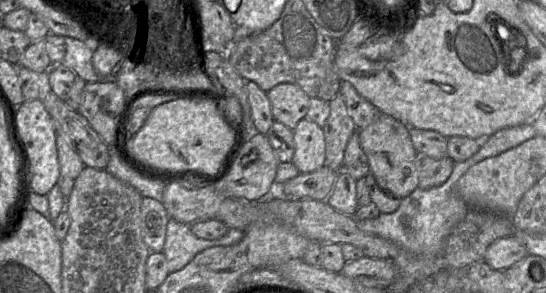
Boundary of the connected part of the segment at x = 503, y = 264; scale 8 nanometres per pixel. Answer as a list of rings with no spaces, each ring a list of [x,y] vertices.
[[[514,236],[494,241],[486,250],[484,261],[495,270],[507,269],[528,256],[525,245]]]

